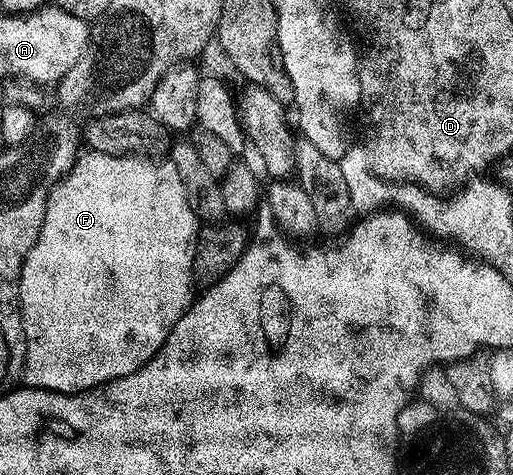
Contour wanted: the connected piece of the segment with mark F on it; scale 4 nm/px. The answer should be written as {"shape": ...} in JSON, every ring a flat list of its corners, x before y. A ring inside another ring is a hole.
{"shape":[[87,153,79,158,76,166,48,194,46,217,38,233,38,241,30,249,20,270,20,316,24,326,24,379,29,387,57,391,63,395,77,395,80,391,91,391,118,377,134,373,166,341,170,329,188,310,193,298,194,276,192,258,196,252,198,220,186,201,186,189,182,189,182,177,178,177,176,164,171,161,157,161,152,157,135,155,101,155]]}

